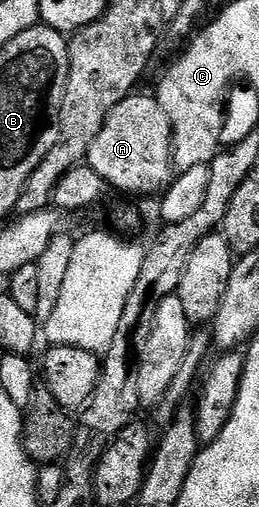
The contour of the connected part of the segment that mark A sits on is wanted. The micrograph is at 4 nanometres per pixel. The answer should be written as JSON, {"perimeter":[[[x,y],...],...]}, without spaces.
{"perimeter":[[[132,93],[114,107],[93,145],[89,145],[89,153],[85,160],[86,166],[91,167],[101,176],[108,188],[119,191],[129,191],[133,195],[151,195],[162,192],[171,186],[177,175],[175,157],[173,154],[173,136],[171,133],[171,122],[167,114],[161,109],[158,98],[147,95]]]}

